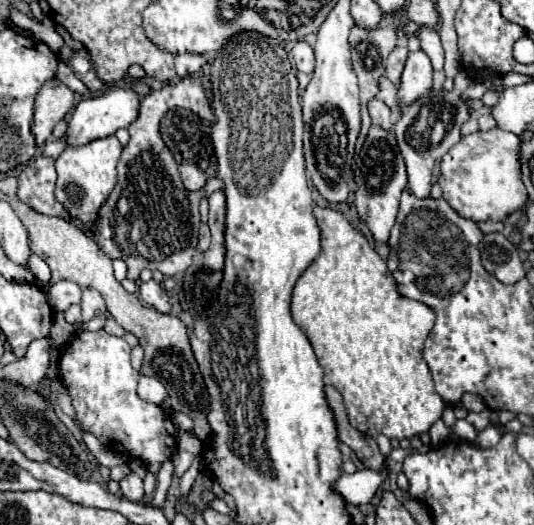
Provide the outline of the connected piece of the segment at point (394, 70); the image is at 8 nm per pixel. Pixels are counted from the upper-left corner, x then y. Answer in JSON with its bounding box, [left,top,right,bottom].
[386,45,408,85]

